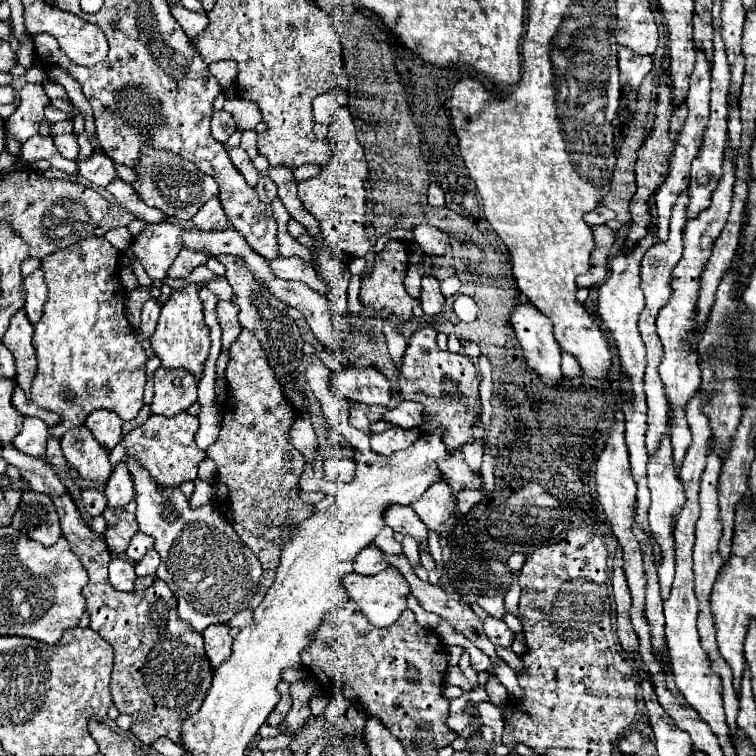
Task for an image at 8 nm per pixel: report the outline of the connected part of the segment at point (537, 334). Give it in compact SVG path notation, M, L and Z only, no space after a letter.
M517 301L511 311L511 325L519 337L525 359L543 381L555 385L561 379L561 349L553 337L553 325L529 301Z

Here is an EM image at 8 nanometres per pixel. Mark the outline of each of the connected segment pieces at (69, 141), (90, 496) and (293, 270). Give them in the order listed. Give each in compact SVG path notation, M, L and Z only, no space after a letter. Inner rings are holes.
M69 133L69 135L55 135L53 141L55 141L57 151L59 151L63 157L67 157L67 159L77 159L79 145L77 145L77 135L75 135L75 133Z
M91 487L87 491L81 493L81 501L83 501L83 511L89 515L89 517L99 517L103 513L103 509L107 507L107 499L105 499L105 493Z
M277 257L277 259L269 261L269 267L271 267L273 275L279 279L297 279L297 281L307 283L311 289L325 293L325 285L317 279L317 273L311 267L311 263L305 263L297 257L289 257L289 259Z

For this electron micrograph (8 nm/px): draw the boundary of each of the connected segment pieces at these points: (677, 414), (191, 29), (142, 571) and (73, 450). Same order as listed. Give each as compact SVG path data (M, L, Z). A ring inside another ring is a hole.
M727 139L727 147L725 147L725 159L723 159L723 177L719 179L717 189L713 191L711 197L711 205L707 209L703 209L697 217L689 219L683 231L683 257L679 259L679 263L673 267L673 275L671 275L671 297L669 303L665 307L661 307L659 315L657 315L657 333L659 339L663 343L663 361L659 365L659 375L663 379L669 403L671 403L671 411L673 411L673 423L671 423L671 445L673 445L673 461L675 461L675 471L681 471L681 461L691 445L691 431L685 419L685 407L687 403L695 397L699 383L701 383L701 369L697 365L697 351L691 351L685 345L685 339L693 333L695 325L693 325L693 315L695 315L695 301L697 301L697 293L699 293L699 273L703 271L703 265L709 257L709 249L713 245L713 241L717 239L717 233L721 233L723 225L725 225L725 217L729 215L731 209L731 195L733 195L733 183L735 183L735 165L733 165L733 149L729 145Z
M175 5L171 7L171 15L179 21L179 25L183 27L183 31L195 39L197 35L203 35L205 33L205 27L209 25L209 19L203 15L203 13L191 13L187 11L185 7L181 5Z
M149 551L137 565L135 565L135 573L139 577L147 577L147 575L155 575L157 567L161 562L160 555L157 551Z
M79 427L65 433L61 439L61 449L67 463L79 471L81 479L91 481L97 487L107 483L113 471L109 463L109 453L105 453L101 445L93 441L93 435L89 433L89 429Z

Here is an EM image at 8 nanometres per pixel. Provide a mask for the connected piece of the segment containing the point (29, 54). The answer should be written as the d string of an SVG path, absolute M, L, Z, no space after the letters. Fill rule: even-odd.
M25 31L25 37L19 41L19 51L17 51L17 63L23 65L25 69L29 69L33 65L33 41L29 31Z

